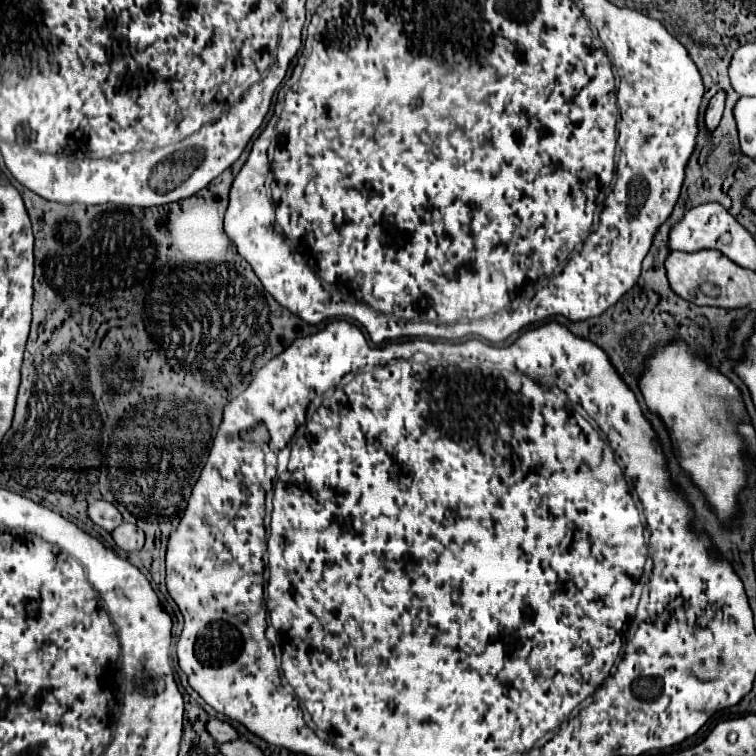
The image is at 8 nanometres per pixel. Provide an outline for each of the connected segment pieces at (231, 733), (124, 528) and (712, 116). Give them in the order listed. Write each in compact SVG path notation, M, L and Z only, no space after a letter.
M211 719L211 721L207 723L207 731L209 731L211 737L215 737L215 741L219 741L219 743L227 743L227 741L239 739L239 733L235 731L235 727L231 727L229 723L219 721L219 719Z
M131 523L119 525L119 529L113 531L113 539L125 551L137 551L137 549L141 549L145 545L143 531L139 527L131 525Z
M717 91L713 95L713 99L709 101L709 107L707 107L707 113L705 113L705 123L709 129L715 129L715 125L719 125L721 121L721 115L723 115L723 109L725 109L725 91Z

